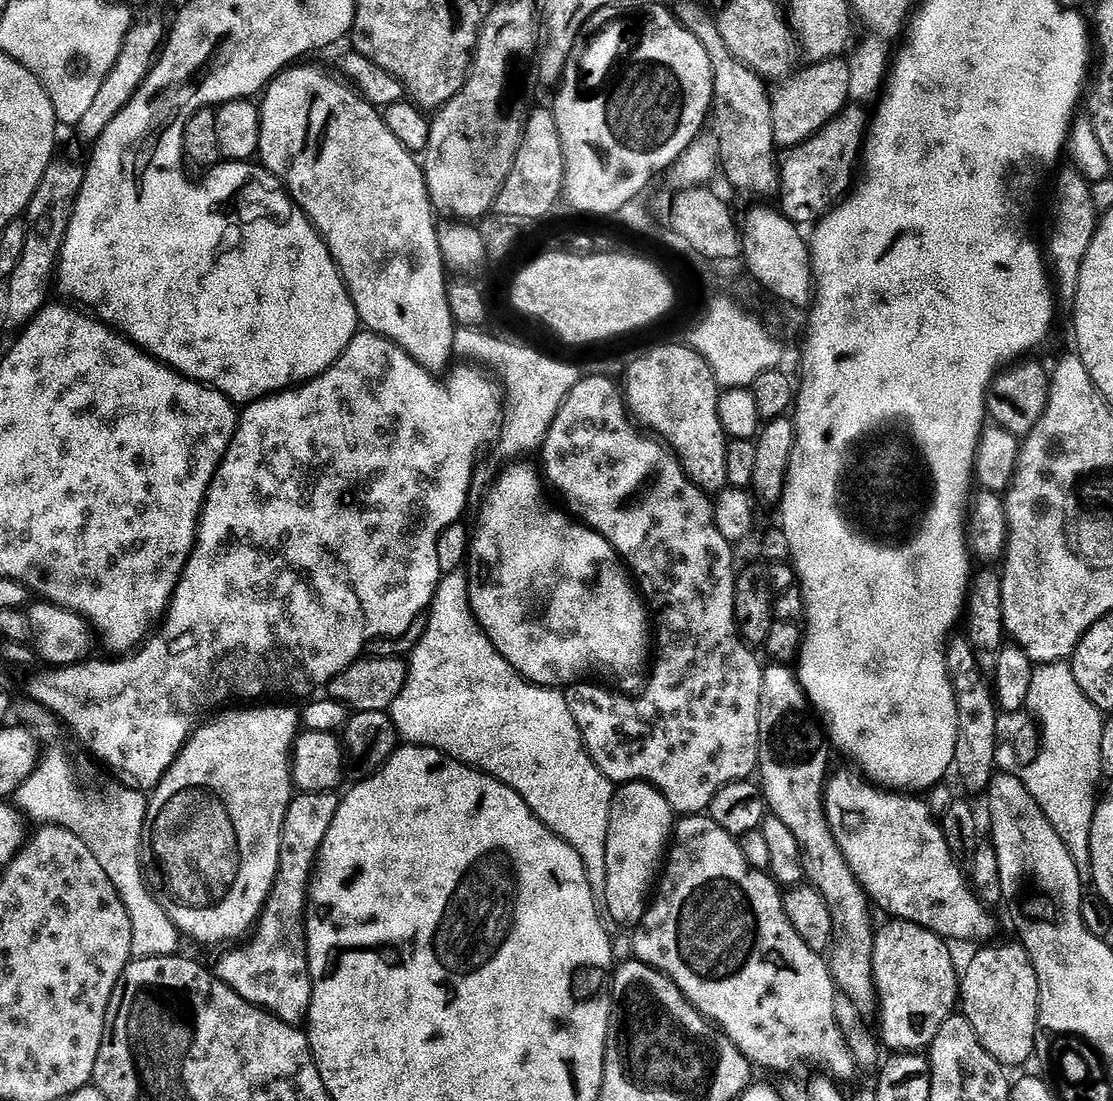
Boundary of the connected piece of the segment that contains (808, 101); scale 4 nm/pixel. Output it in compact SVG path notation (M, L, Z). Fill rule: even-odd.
M837 58L835 60L817 61L807 65L808 68L803 71L797 71L792 77L789 77L776 91L773 91L771 118L773 122L773 134L776 146L787 150L793 147L799 147L807 143L812 137L815 137L825 124L833 119L838 113L849 105L850 92L850 70L845 59Z

